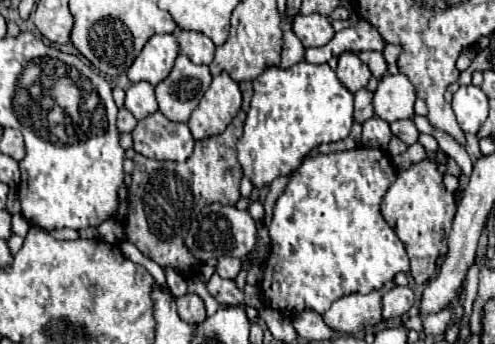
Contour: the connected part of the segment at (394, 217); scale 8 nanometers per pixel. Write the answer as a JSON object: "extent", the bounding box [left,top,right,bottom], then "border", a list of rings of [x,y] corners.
{"extent":[380,159,456,285],"border":[[[424,159],[420,163],[414,163],[406,171],[400,171],[382,199],[380,213],[404,243],[410,257],[410,275],[418,285],[430,281],[430,277],[438,269],[438,263],[448,251],[448,229],[452,229],[452,221],[456,215],[456,199],[454,193],[446,191],[442,177],[444,175],[440,173],[440,169],[436,169],[432,161]]]}

